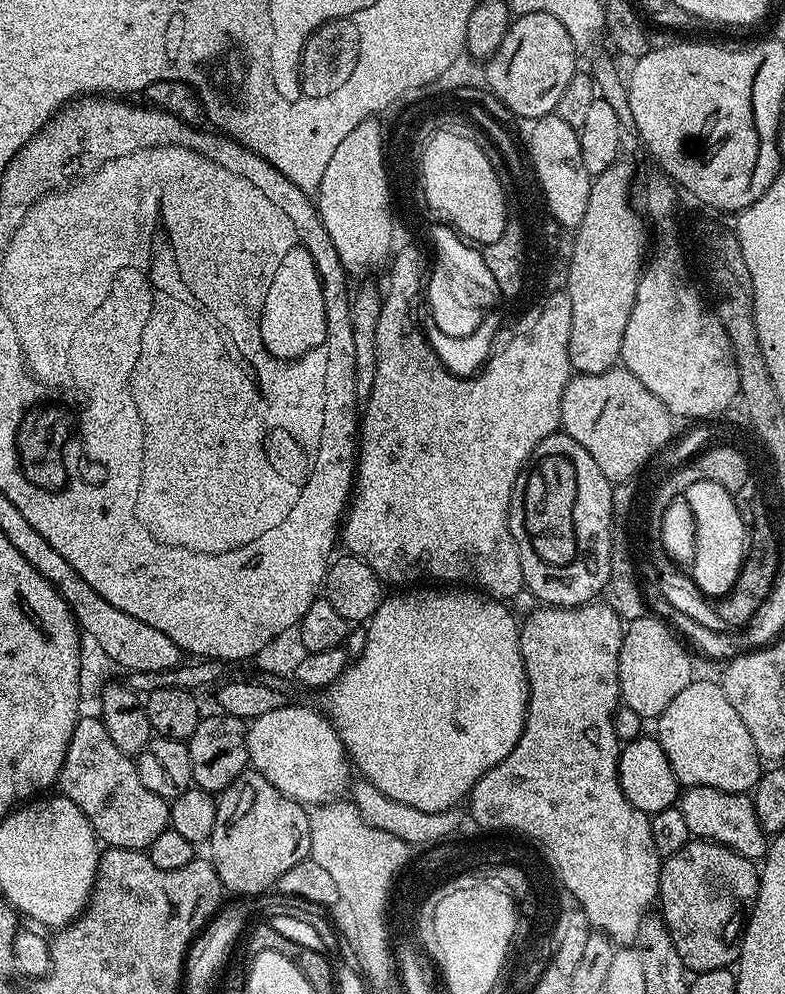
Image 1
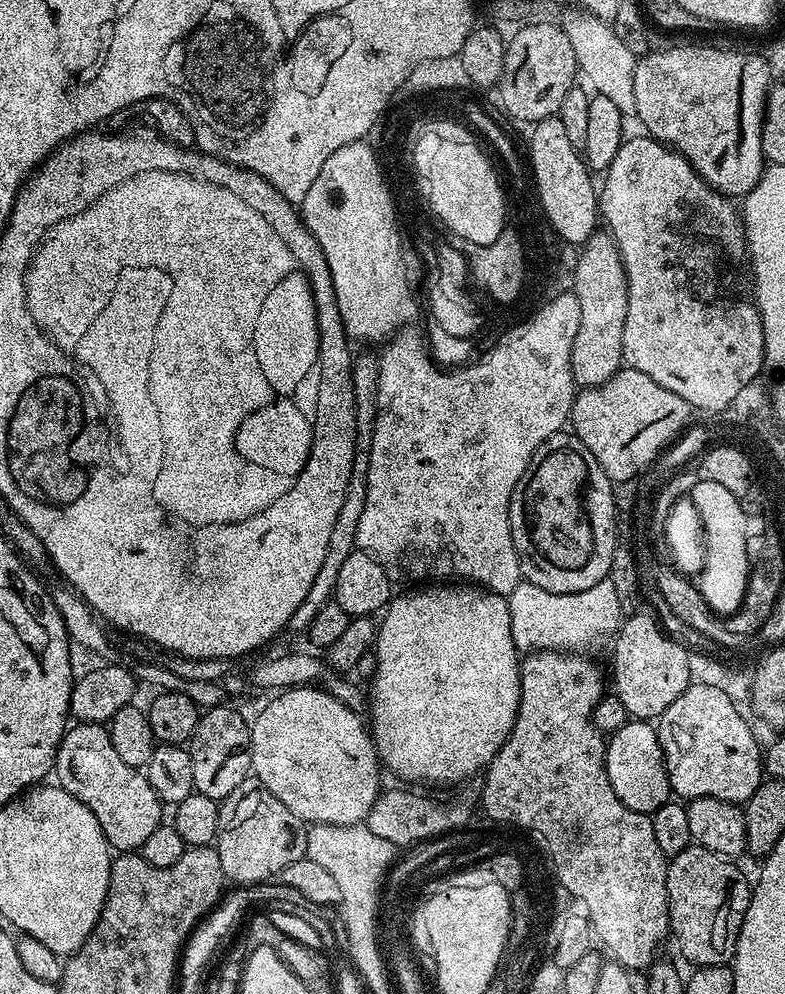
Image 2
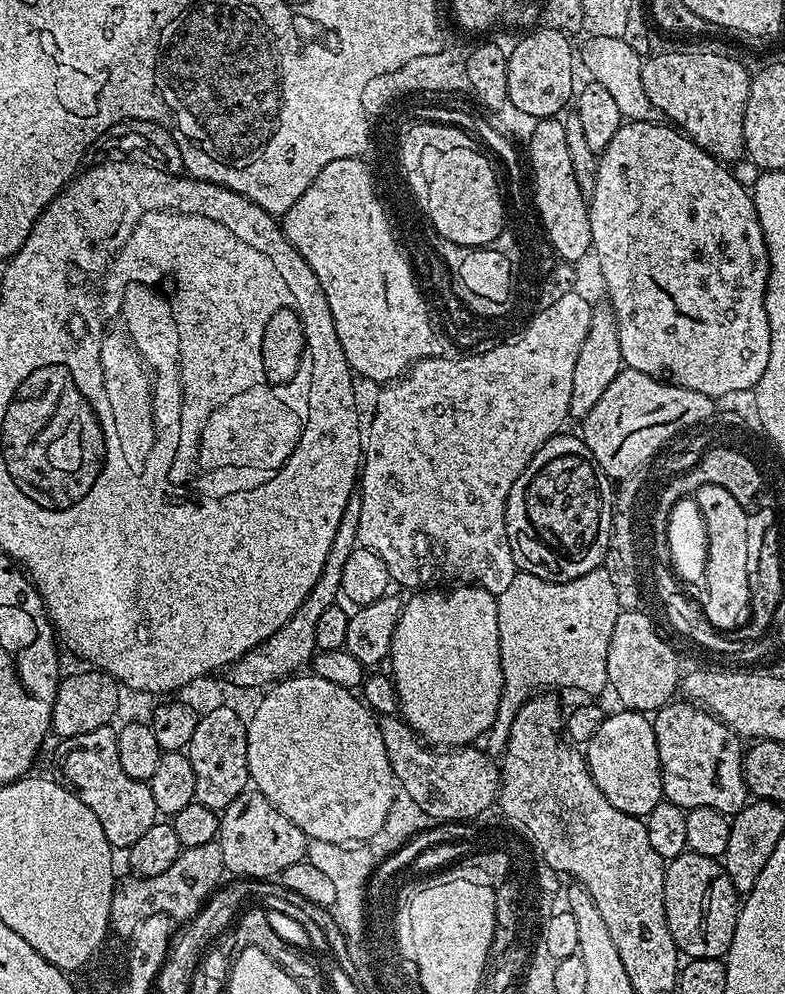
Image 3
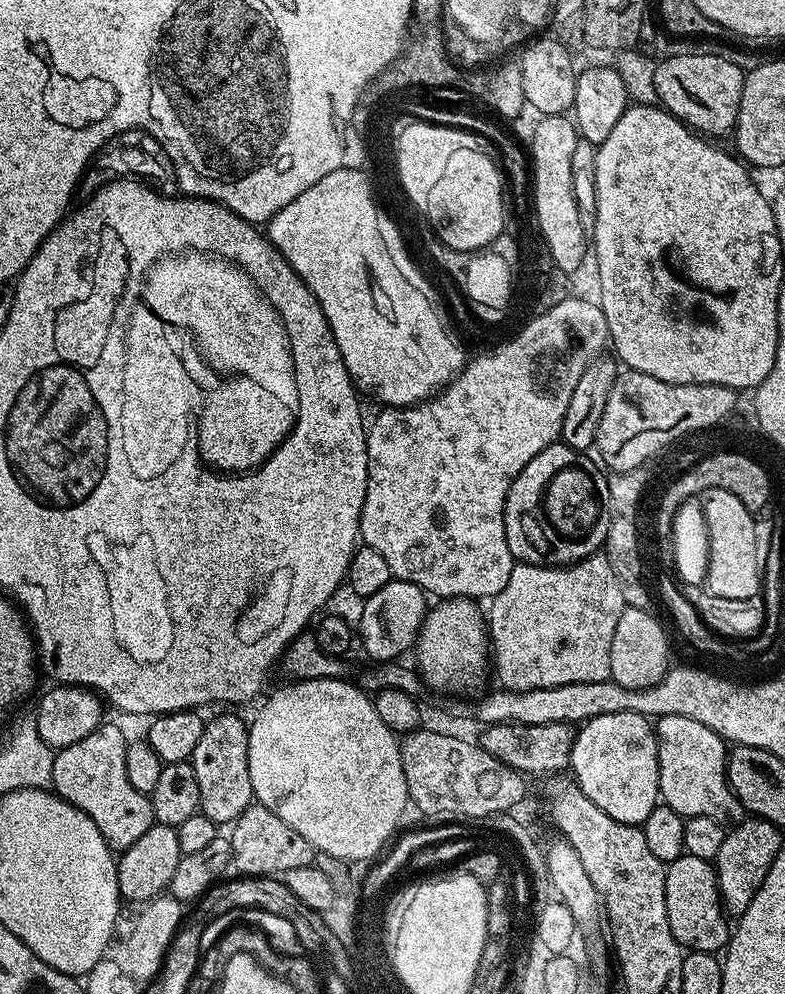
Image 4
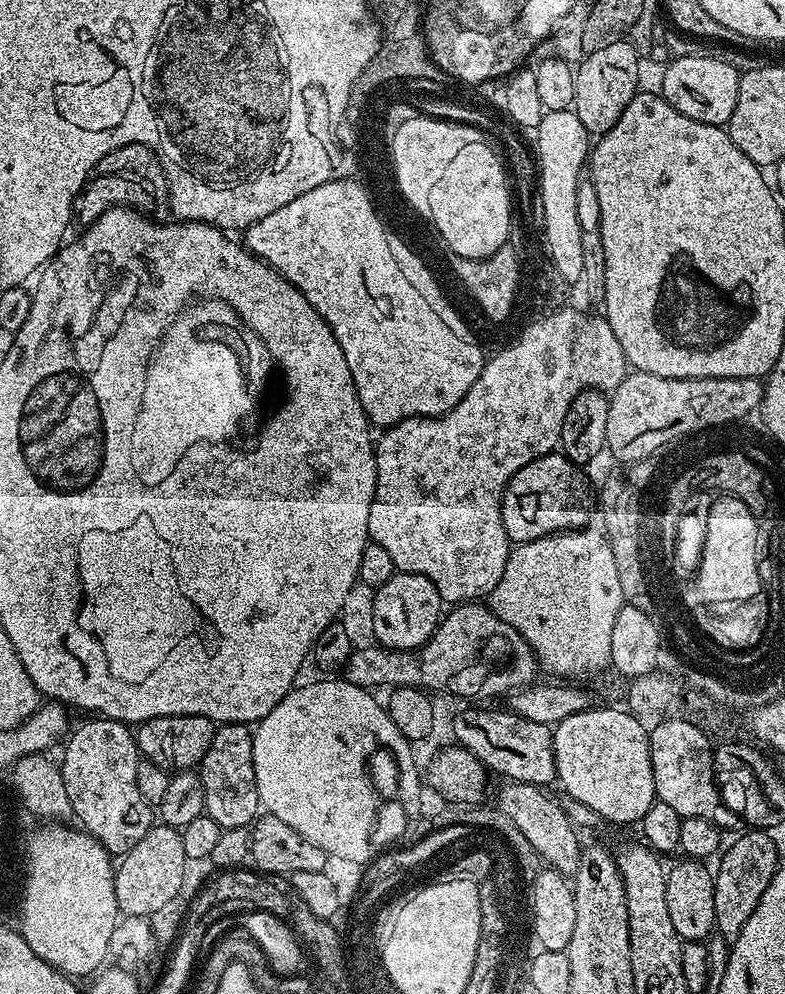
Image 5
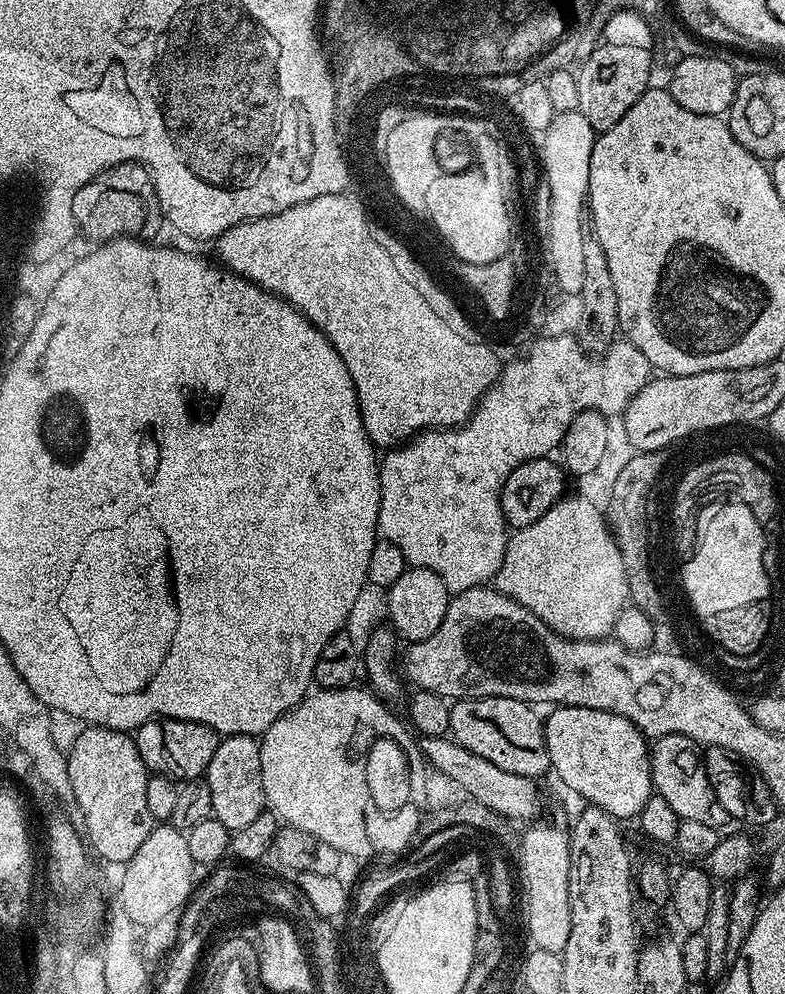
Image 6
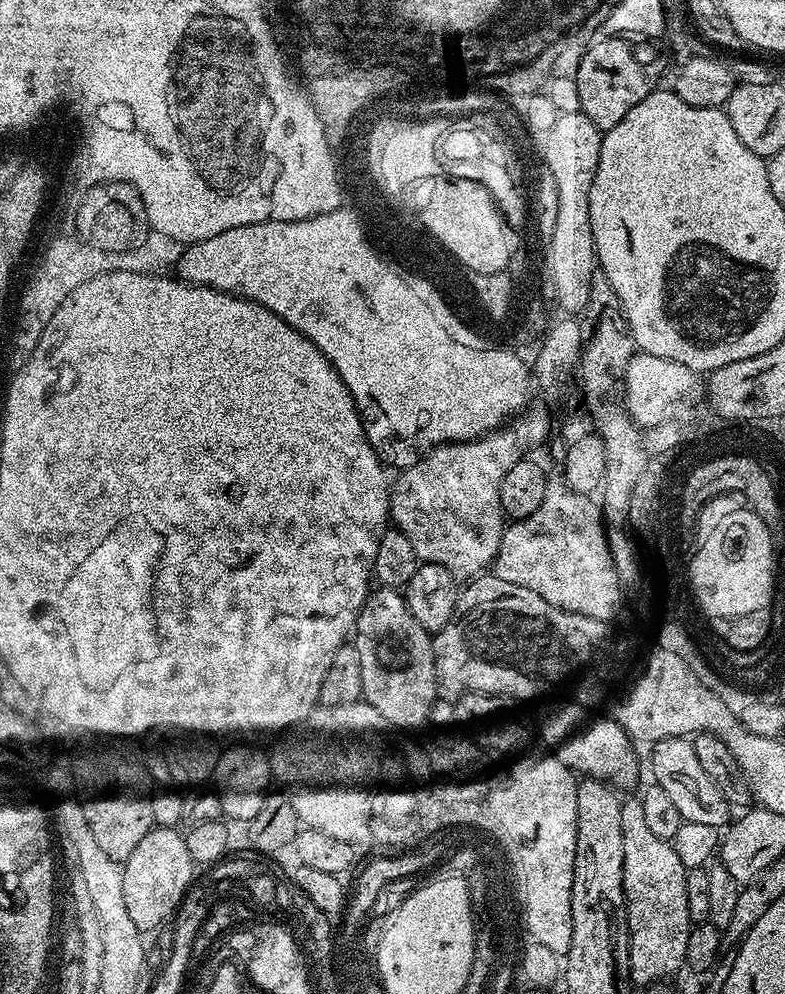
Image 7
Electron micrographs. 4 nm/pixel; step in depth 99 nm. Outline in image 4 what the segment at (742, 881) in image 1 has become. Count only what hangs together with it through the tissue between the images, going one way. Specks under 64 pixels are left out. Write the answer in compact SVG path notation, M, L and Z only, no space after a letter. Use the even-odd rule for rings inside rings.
M685 854L665 867L664 877L666 878L666 918L681 948L688 952L713 954L727 949L730 939L730 920L720 899L720 887L716 881L713 861Z

